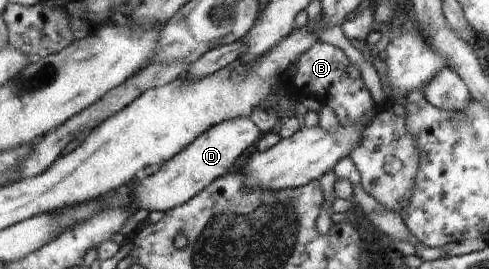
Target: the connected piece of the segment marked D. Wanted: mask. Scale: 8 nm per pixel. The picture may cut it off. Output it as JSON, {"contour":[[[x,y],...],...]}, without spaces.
{"contour":[[[249,116],[229,119],[208,128],[186,149],[160,166],[152,176],[142,176],[133,191],[133,209],[146,208],[149,212],[165,212],[189,202],[196,194],[207,188],[216,178],[221,178],[232,168],[234,162],[262,137]]]}

